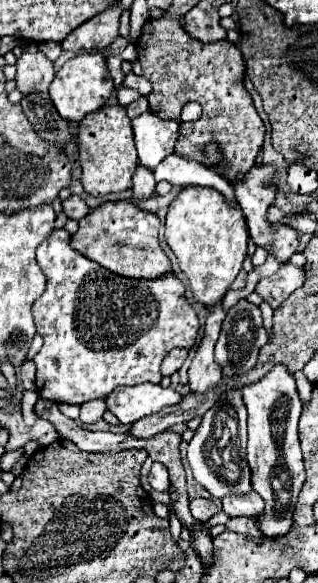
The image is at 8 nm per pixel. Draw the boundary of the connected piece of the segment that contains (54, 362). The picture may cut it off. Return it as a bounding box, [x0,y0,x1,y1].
[33,229,199,405]

